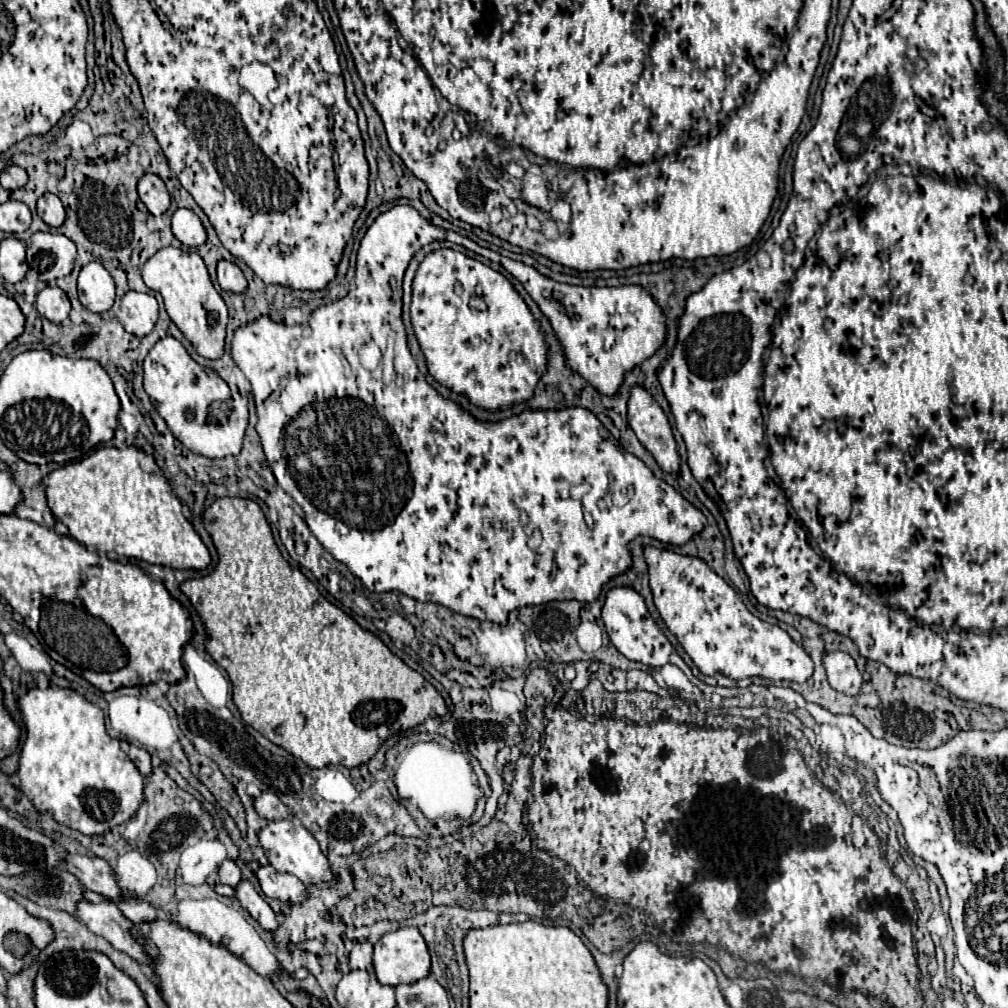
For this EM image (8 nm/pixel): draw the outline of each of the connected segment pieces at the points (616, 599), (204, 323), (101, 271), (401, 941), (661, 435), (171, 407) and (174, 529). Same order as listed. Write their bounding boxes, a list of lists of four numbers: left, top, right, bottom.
[[602,587,674,667],[142,247,228,359],[78,261,116,313],[374,927,430,985],[628,387,680,473],[144,337,248,459],[46,445,212,569]]

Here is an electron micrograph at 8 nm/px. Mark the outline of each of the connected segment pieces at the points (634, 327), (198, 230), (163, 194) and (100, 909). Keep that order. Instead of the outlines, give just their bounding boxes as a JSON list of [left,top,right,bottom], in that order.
[[500,257,666,395],[172,209,206,247],[138,173,170,215],[74,899,150,963]]

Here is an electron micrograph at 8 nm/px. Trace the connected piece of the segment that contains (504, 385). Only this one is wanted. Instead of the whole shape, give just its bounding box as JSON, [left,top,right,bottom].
[410,249,546,411]

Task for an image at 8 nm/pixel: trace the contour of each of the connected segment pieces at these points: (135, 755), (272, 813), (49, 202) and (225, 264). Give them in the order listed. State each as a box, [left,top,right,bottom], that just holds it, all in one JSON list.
[[128,745,152,779],[254,791,292,821],[36,193,66,229],[218,261,246,293]]

